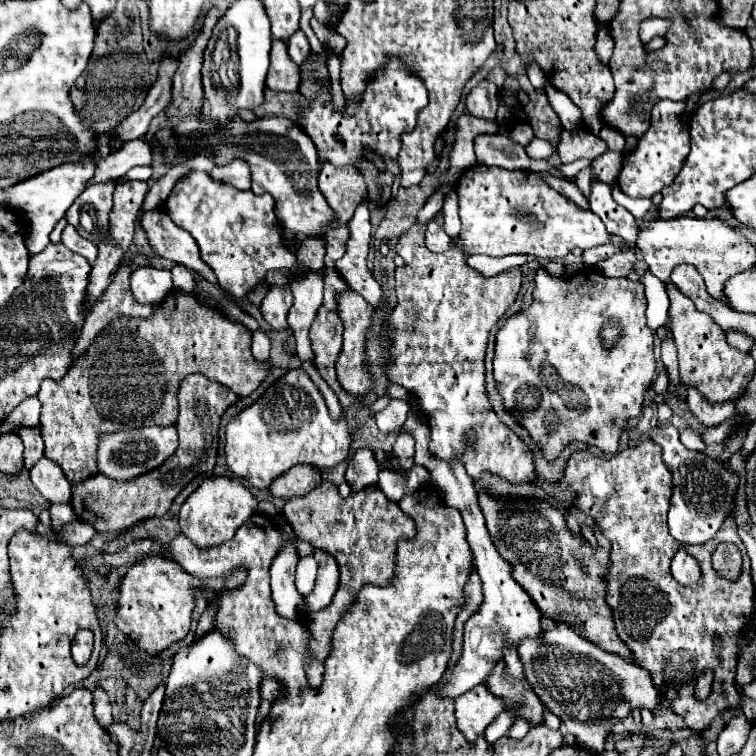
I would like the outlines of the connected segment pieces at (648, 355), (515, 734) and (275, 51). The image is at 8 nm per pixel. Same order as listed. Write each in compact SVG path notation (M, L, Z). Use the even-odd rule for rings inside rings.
M538 269L534 281L532 305L512 315L496 333L492 373L502 395L504 409L528 431L548 463L556 461L572 441L594 445L602 453L616 453L624 427L640 413L656 369L652 351L654 335L648 329L644 315L644 285L638 281L604 277L598 269L584 269L562 279L550 277L544 269ZM610 319L618 319L622 323L624 335L614 349L604 349L600 329Z
M518 719L510 728L507 736L520 740L527 734L530 728L531 724L529 722L524 719Z
M272 41L266 87L272 91L296 91L300 87L300 67L292 63L284 41Z

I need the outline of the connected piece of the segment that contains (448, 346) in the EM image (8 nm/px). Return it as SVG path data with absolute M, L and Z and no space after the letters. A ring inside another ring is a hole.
M414 225L406 231L396 245L396 253L406 261L406 267L396 269L396 291L398 291L398 305L396 309L382 321L388 339L388 353L390 357L384 361L384 375L390 383L398 383L408 389L410 397L418 401L416 413L428 423L430 427L430 453L436 459L460 459L468 471L468 475L476 481L482 471L492 471L508 481L522 485L534 481L534 465L532 453L526 449L522 439L518 439L506 425L498 421L498 417L490 411L488 395L484 391L484 353L488 343L488 333L492 325L504 315L504 311L516 301L522 271L514 267L494 277L484 277L470 269L464 261L466 255L458 249L456 239L452 239L452 247L444 253L432 253L424 245L424 231L426 225Z

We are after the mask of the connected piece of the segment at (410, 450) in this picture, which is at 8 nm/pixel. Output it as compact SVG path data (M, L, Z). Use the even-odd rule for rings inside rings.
M400 433L396 443L394 443L394 451L392 451L394 461L408 473L412 463L414 463L414 437L410 433Z

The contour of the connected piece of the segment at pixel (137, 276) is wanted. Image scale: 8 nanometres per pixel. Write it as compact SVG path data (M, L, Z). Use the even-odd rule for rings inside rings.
M142 267L132 273L132 295L138 303L162 301L172 289L172 277L166 269Z

